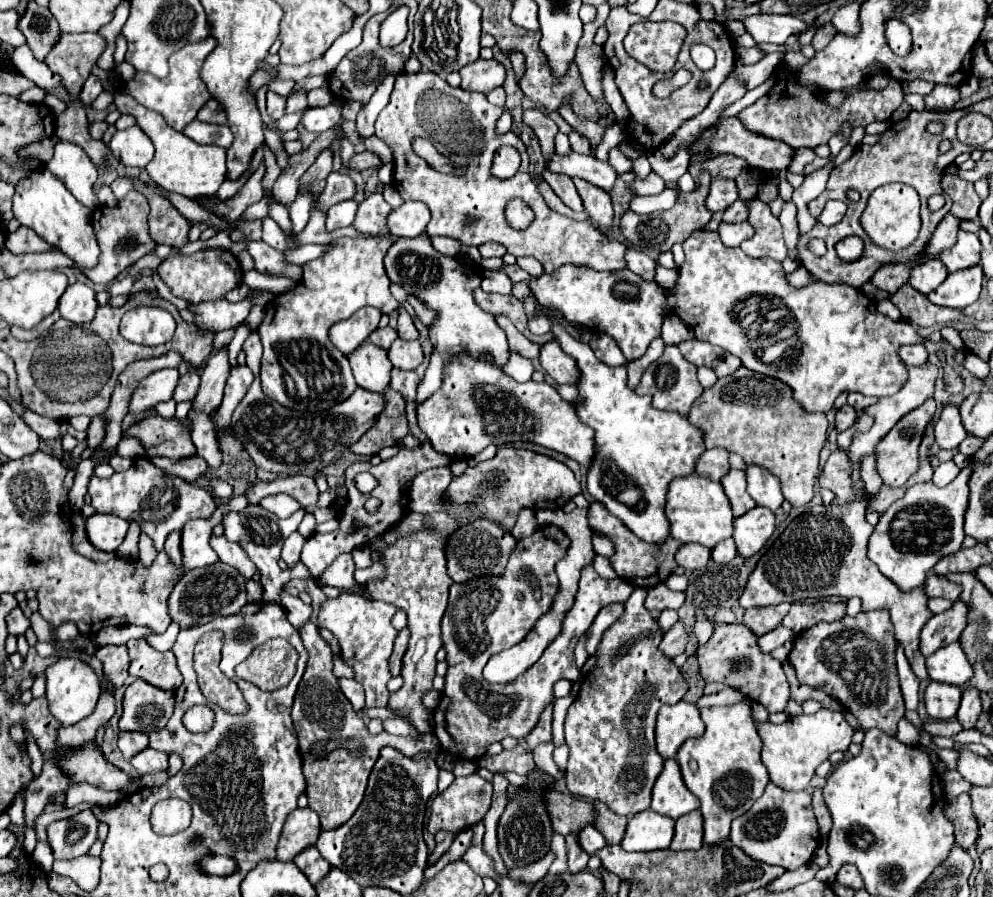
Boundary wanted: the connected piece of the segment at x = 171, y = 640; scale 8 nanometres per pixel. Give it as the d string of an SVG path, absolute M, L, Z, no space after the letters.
M172 622L164 633L148 635L144 639L157 651L165 652L172 650L179 632L178 624Z

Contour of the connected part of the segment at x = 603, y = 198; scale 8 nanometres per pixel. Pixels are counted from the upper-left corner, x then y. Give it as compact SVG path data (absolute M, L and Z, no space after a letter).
M580 178L574 180L576 190L584 202L584 210L590 216L590 222L602 230L606 236L612 236L612 222L614 222L614 210L612 200L604 190L596 186L588 186L588 182L580 182Z

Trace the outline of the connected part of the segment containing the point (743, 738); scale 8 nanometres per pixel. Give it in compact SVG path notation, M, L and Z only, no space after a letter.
M742 700L732 706L702 708L700 712L706 732L700 738L688 738L680 746L676 760L682 768L682 778L688 790L702 802L704 844L716 844L728 838L730 822L748 812L750 806L764 794L770 776L760 760L762 740L756 732L756 724L752 722L750 700Z

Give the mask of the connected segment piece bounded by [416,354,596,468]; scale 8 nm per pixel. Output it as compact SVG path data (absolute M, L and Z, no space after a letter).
M458 354L444 364L442 386L418 406L416 414L432 448L454 460L468 460L488 444L504 446L510 442L534 442L576 460L584 468L590 468L596 458L594 430L580 422L574 404L566 402L554 386L532 380L518 384L470 354Z

